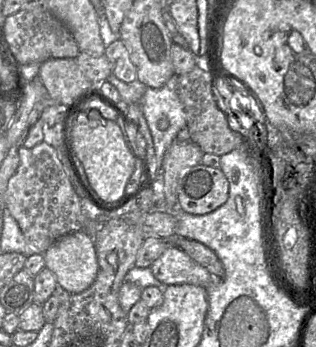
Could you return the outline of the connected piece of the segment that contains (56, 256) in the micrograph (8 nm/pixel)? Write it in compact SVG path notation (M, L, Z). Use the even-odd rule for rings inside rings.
M83 230L60 237L43 255L45 267L54 273L59 287L71 294L85 291L97 277L93 240Z

